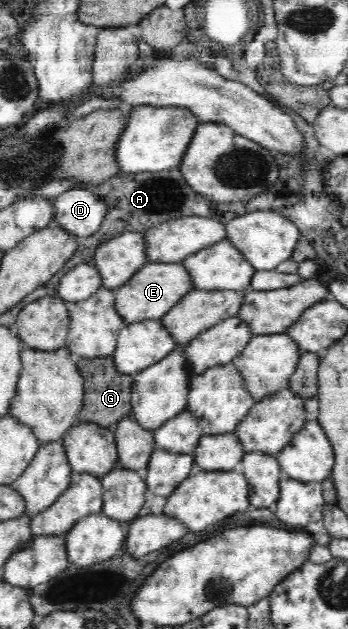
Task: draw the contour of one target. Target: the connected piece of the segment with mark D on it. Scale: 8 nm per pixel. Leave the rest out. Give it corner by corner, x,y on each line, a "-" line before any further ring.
79,185
54,201
54,221
84,239
92,236
105,220
109,205
92,187

